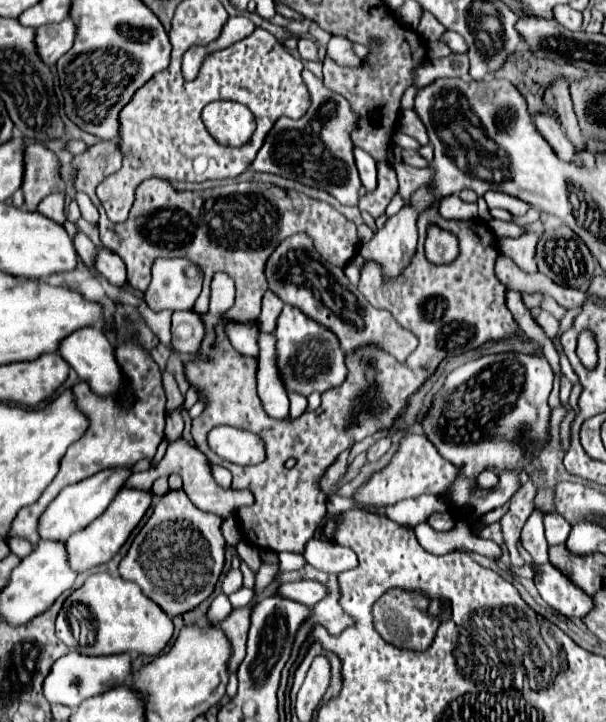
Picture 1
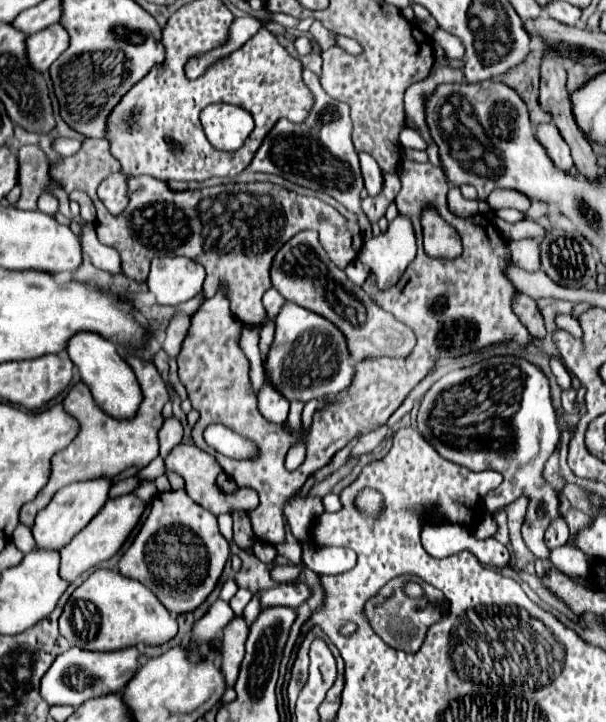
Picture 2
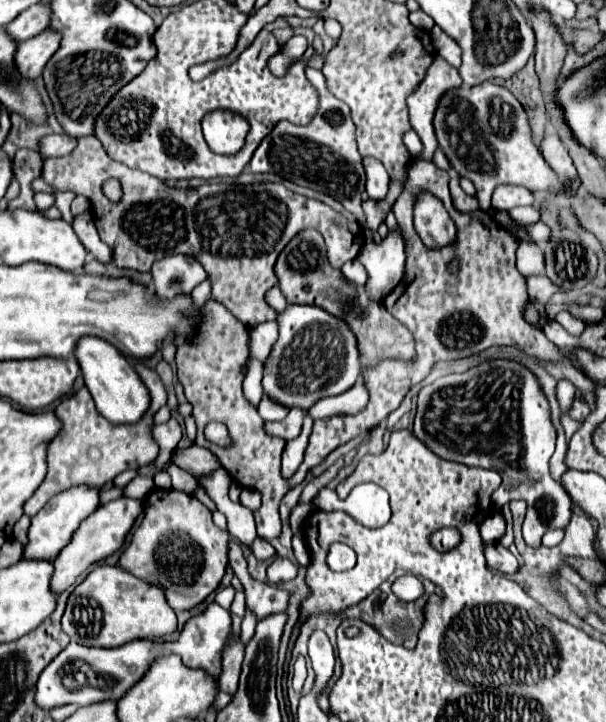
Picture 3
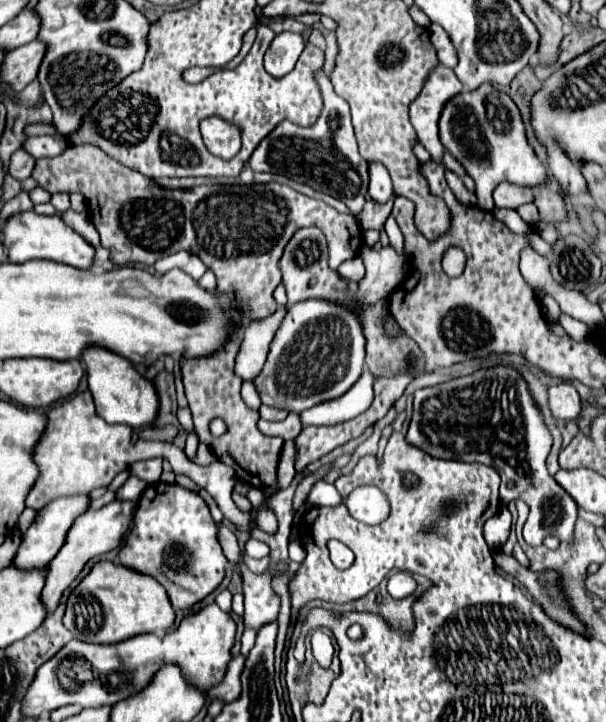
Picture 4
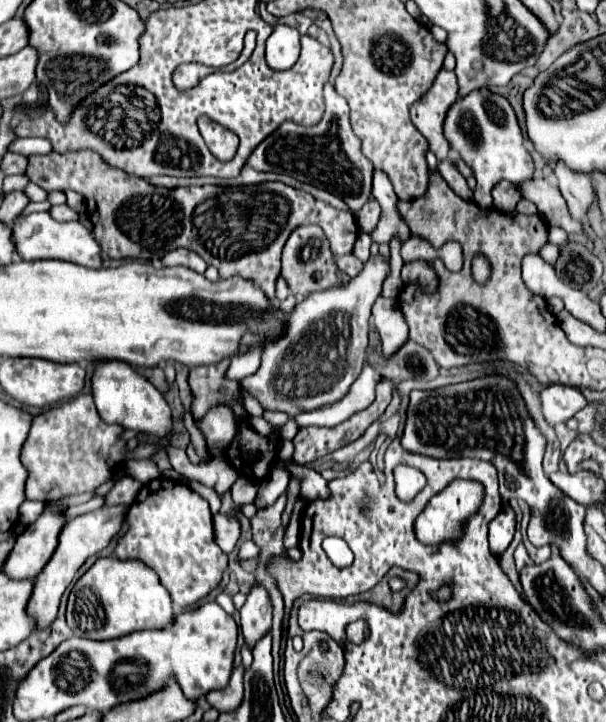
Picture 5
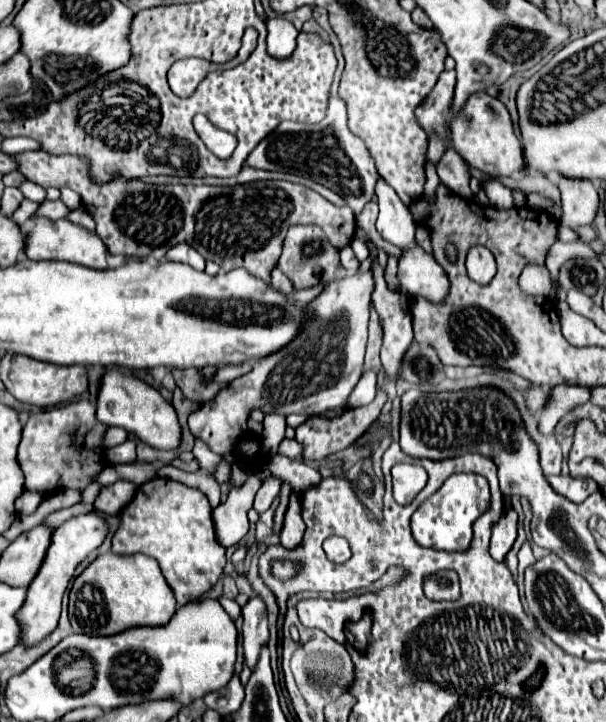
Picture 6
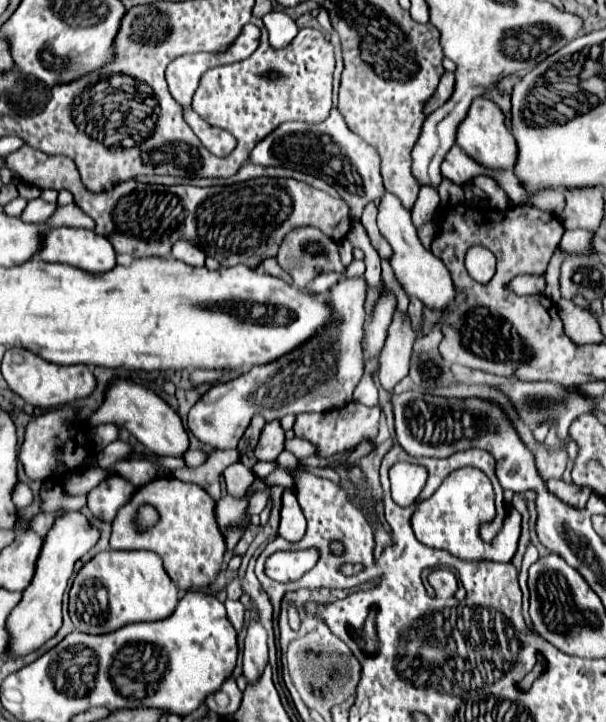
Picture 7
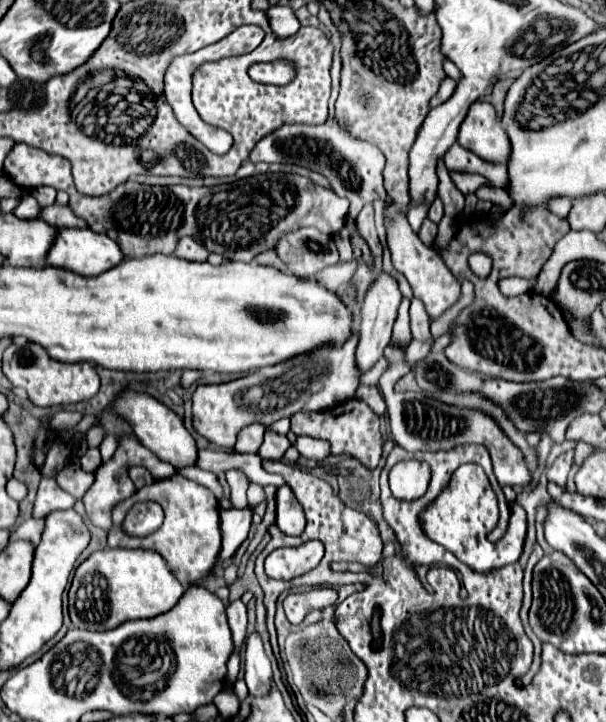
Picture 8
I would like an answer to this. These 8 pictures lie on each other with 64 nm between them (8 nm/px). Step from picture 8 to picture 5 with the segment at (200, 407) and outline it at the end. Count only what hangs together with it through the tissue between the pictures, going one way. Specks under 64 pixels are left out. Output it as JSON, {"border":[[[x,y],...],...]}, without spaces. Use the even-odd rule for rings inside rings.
{"border":[[[374,256],[364,264],[364,270],[358,276],[348,280],[348,284],[314,292],[306,296],[300,304],[296,304],[294,312],[290,314],[290,320],[286,320],[288,322],[286,334],[274,344],[268,344],[266,350],[262,352],[260,368],[252,376],[240,380],[240,400],[244,400],[244,394],[252,394],[262,404],[264,410],[286,412],[288,416],[296,416],[300,412],[318,410],[322,406],[340,402],[350,392],[350,386],[356,382],[364,366],[368,350],[368,320],[372,316],[370,308],[382,290],[386,274],[388,274],[388,262],[382,260],[380,256]],[[230,402],[216,404],[206,412],[206,416],[196,420],[194,424],[206,438],[206,444],[214,456],[224,454],[224,450],[232,444],[238,432],[238,418]]]}

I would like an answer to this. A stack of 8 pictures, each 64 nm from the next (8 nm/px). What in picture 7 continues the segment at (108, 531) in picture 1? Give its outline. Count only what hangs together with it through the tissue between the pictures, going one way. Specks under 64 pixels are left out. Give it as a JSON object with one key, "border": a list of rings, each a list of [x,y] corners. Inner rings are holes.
{"border":[[[66,512],[56,518],[50,532],[44,538],[42,552],[36,562],[36,574],[30,582],[30,586],[22,592],[22,600],[16,604],[16,608],[10,612],[6,630],[10,632],[10,648],[6,650],[8,656],[26,656],[34,650],[38,650],[50,636],[58,632],[62,626],[62,594],[68,586],[68,580],[72,576],[74,564],[98,542],[100,532],[96,526],[92,526],[90,520],[86,520],[80,512]]]}

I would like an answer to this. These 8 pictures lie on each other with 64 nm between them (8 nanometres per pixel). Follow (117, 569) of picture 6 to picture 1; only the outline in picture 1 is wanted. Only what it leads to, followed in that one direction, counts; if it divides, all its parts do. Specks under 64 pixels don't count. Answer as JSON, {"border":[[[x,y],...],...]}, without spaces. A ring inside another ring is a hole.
{"border":[[[98,572],[86,578],[86,582],[72,592],[56,618],[56,636],[70,648],[88,656],[106,656],[122,652],[160,654],[174,634],[174,624],[150,600],[138,584]]]}

